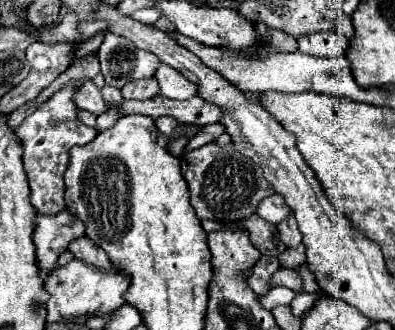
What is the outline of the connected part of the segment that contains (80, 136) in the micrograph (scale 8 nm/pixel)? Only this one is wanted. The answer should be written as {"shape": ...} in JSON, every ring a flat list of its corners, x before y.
{"shape":[[82,82,58,90,16,128,16,136,24,144,22,160,28,174,28,184,32,188,32,206,38,210,38,214,56,214,64,210,64,170,68,166,68,150,78,144,88,144,96,136,94,128,88,128,78,120,78,108,72,104,72,92,80,84]]}

